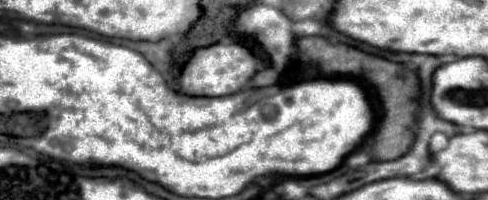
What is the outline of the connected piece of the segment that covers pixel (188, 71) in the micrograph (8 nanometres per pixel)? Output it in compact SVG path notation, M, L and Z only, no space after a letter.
M218 42L208 48L198 48L182 68L180 86L188 96L228 96L242 90L256 74L254 54L238 42Z

